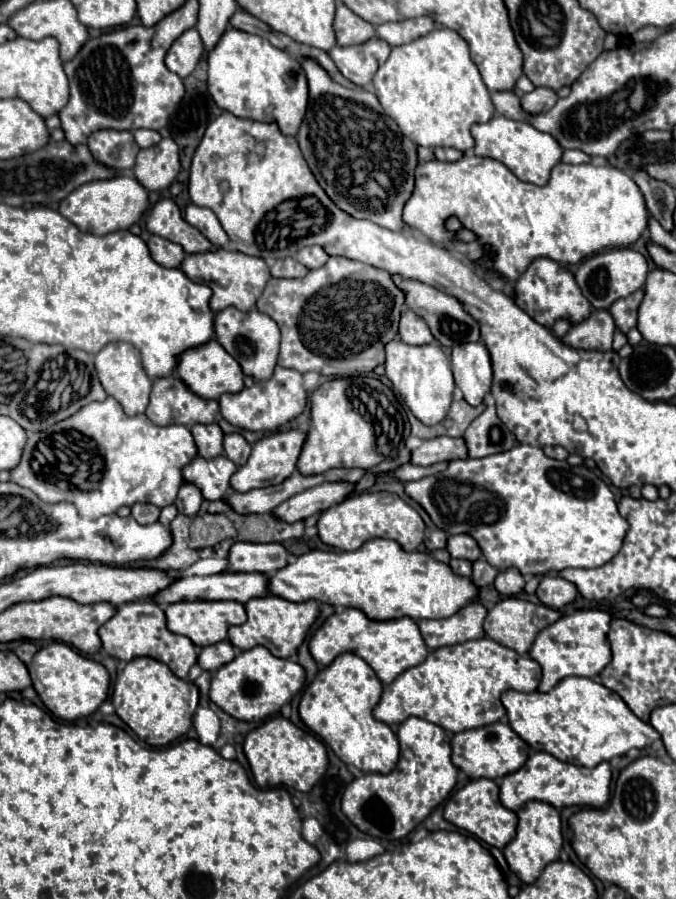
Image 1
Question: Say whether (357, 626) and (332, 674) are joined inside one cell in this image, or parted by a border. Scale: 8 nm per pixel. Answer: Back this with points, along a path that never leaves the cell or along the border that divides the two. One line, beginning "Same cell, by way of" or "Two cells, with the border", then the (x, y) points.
Two cells, with the border (320, 667), (330, 665), (343, 653), (355, 653), (355, 655), (359, 655), (361, 659), (364, 659), (371, 666), (379, 681), (384, 684)

